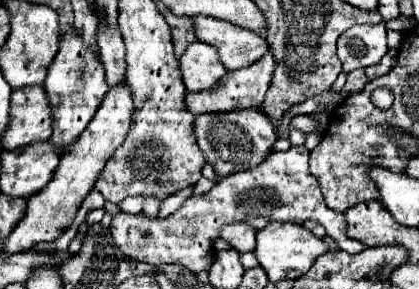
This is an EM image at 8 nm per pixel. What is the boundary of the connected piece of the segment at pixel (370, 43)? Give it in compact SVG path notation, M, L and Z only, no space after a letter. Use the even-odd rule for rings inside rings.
M352 25L338 39L338 57L342 61L342 71L350 73L354 69L378 65L386 55L386 27L380 25Z

